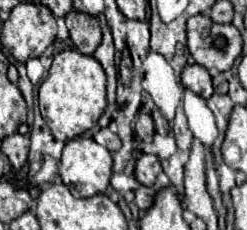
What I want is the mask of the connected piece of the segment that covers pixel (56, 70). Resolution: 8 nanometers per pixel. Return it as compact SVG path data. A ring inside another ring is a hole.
M76 48L58 52L48 70L46 80L40 84L38 102L40 102L40 114L44 116L44 122L48 124L56 140L68 142L84 134L86 130L98 124L98 118L106 108L104 68L100 68L100 62L94 56L80 54Z

